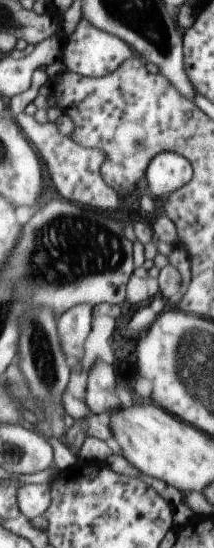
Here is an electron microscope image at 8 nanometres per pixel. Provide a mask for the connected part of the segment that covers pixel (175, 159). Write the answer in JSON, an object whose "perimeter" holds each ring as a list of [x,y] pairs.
{"perimeter":[[[175,152],[158,153],[146,169],[148,192],[153,199],[164,199],[192,181],[192,162]]]}

